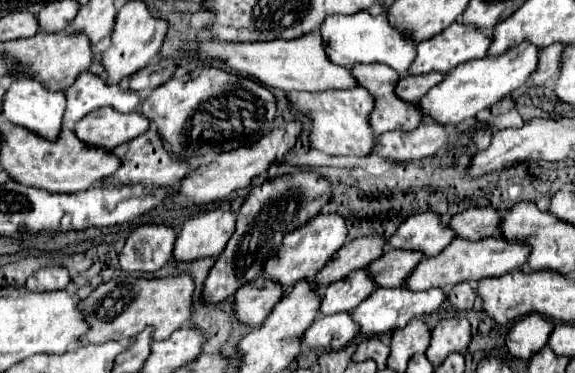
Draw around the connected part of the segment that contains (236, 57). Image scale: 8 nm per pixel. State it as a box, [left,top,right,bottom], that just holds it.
[202,34,358,92]

